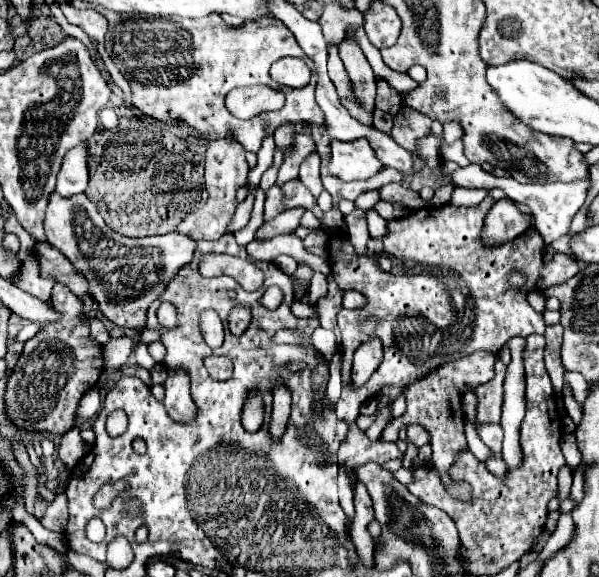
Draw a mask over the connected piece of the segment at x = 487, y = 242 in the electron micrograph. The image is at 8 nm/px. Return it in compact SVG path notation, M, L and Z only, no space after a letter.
M503 198L493 204L493 208L485 218L485 226L481 230L481 242L485 248L497 248L529 230L529 226L531 216L525 216L523 212L519 212L515 202Z

